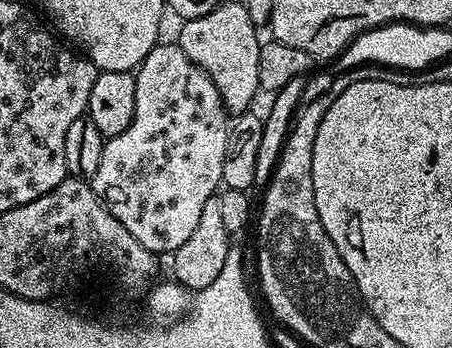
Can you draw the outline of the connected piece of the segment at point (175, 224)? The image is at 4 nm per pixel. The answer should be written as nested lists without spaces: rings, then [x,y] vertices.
[[[159,43],[155,45],[152,51],[142,60],[134,73],[134,82],[136,83],[136,111],[132,111],[132,123],[128,123],[128,131],[120,131],[120,135],[109,138],[104,147],[104,155],[100,155],[100,167],[96,167],[96,175],[93,179],[94,194],[96,194],[104,203],[104,207],[116,219],[120,219],[120,224],[124,226],[124,231],[132,235],[148,251],[155,255],[172,255],[181,245],[192,235],[192,230],[196,228],[196,223],[200,220],[200,211],[204,211],[204,203],[219,192],[222,185],[222,168],[224,167],[224,151],[230,138],[230,125],[228,124],[228,110],[222,103],[220,91],[216,91],[216,83],[184,51],[177,43]]]

